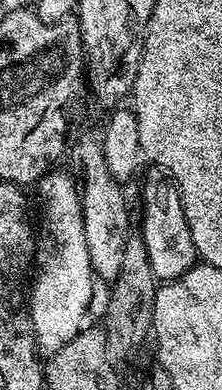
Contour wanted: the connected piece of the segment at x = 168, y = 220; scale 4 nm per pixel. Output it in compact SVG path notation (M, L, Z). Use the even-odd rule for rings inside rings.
M156 167L146 168L145 186L141 189L141 226L139 232L143 244L147 247L147 256L150 259L151 271L158 282L174 281L184 275L192 265L198 264L197 248L191 239L191 227L187 227L187 215L183 215L183 203L176 185L169 180L169 174Z

